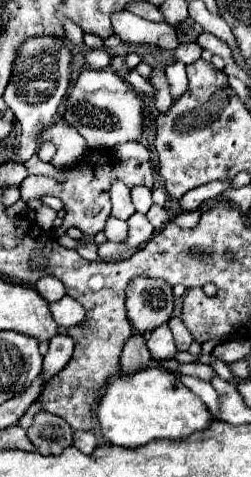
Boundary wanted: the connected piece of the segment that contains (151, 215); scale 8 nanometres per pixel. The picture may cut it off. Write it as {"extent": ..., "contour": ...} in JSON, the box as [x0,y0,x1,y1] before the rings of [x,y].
{"extent":[147,205,171,229],"contour":[[[153,205],[149,211],[147,211],[147,219],[149,219],[149,223],[155,227],[155,229],[161,229],[163,227],[163,223],[165,223],[165,219],[171,215],[171,211],[167,211],[167,209],[163,209],[163,207],[157,207],[157,205]]]}

